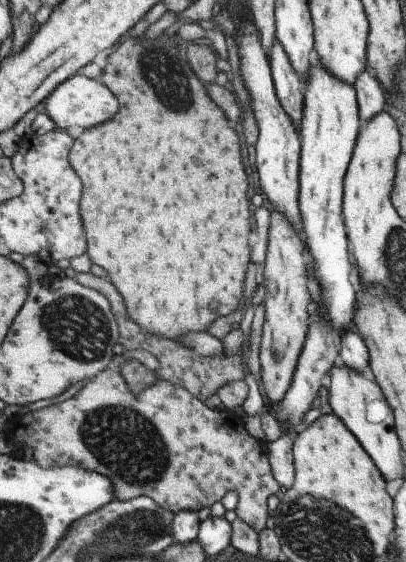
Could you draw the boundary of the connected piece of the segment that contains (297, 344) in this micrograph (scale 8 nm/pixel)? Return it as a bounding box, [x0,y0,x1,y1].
[256,208,311,404]

